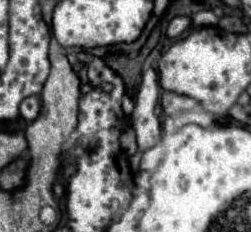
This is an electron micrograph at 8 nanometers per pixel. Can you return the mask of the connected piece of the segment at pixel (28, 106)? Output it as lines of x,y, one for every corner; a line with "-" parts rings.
30,96
30,98
24,98
22,104
20,104
20,116
28,122
32,122
40,112
40,98
38,96

